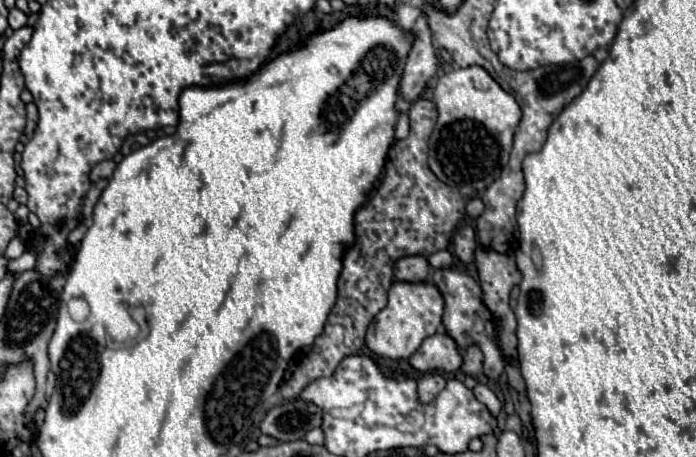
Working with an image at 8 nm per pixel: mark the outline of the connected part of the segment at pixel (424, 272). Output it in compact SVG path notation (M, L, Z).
M410 255L410 257L402 257L400 261L396 261L394 265L394 275L400 281L408 281L408 283L418 283L418 281L426 281L430 273L430 265L424 257L418 255Z

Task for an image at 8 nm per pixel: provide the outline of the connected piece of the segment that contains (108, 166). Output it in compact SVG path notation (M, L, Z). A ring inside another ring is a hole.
M102 161L102 163L98 163L98 165L96 165L96 167L90 171L90 181L108 179L108 177L112 175L114 167L116 167L116 163L114 163L114 161Z

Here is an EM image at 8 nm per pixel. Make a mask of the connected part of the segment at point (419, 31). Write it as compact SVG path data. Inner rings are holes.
M426 13L416 19L412 31L416 33L416 45L408 55L408 65L404 67L404 77L400 81L400 95L408 101L416 101L420 97L426 83L436 75L440 65Z

